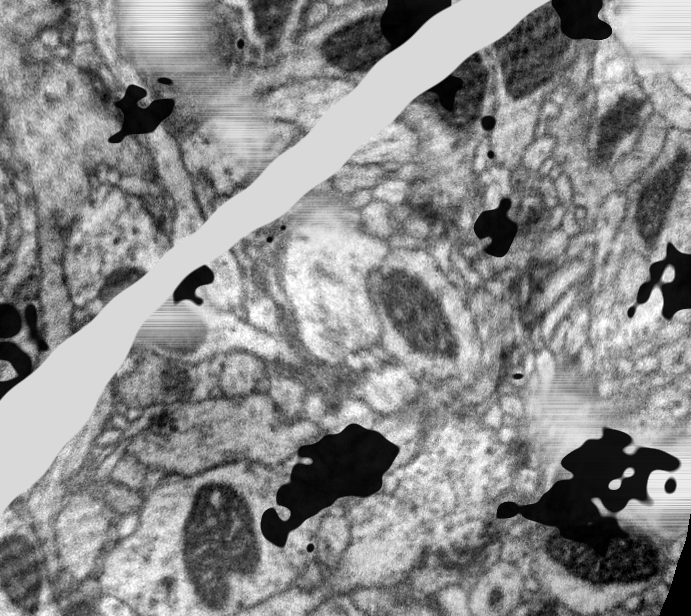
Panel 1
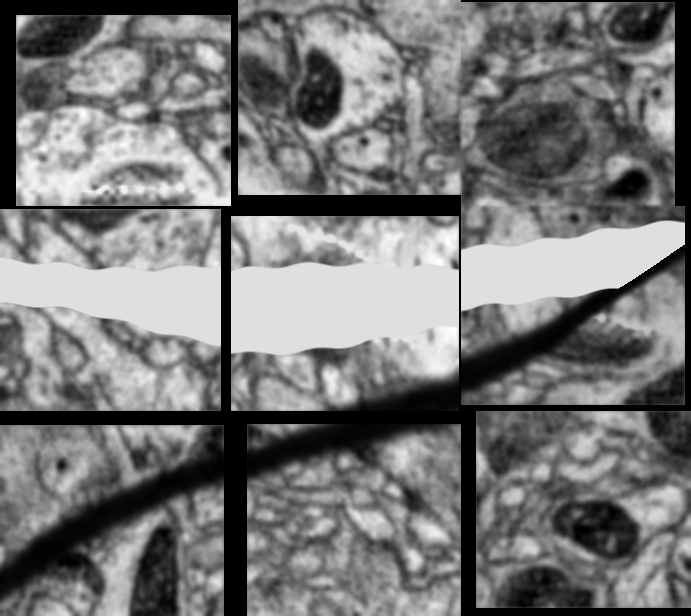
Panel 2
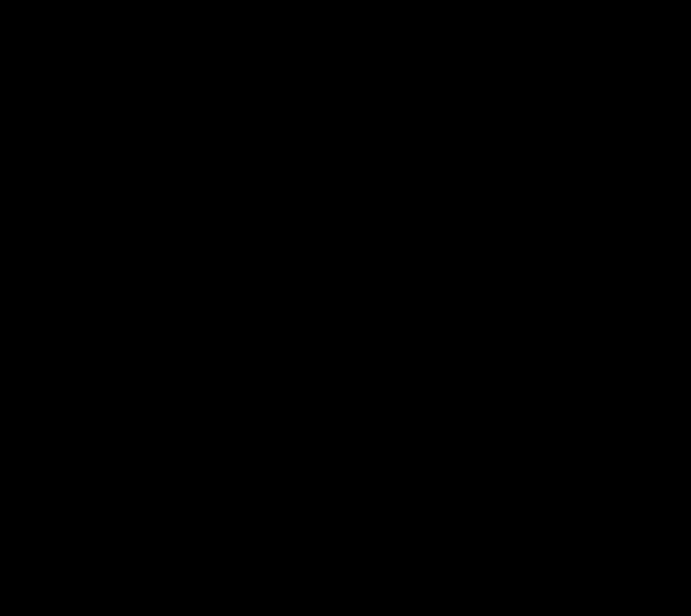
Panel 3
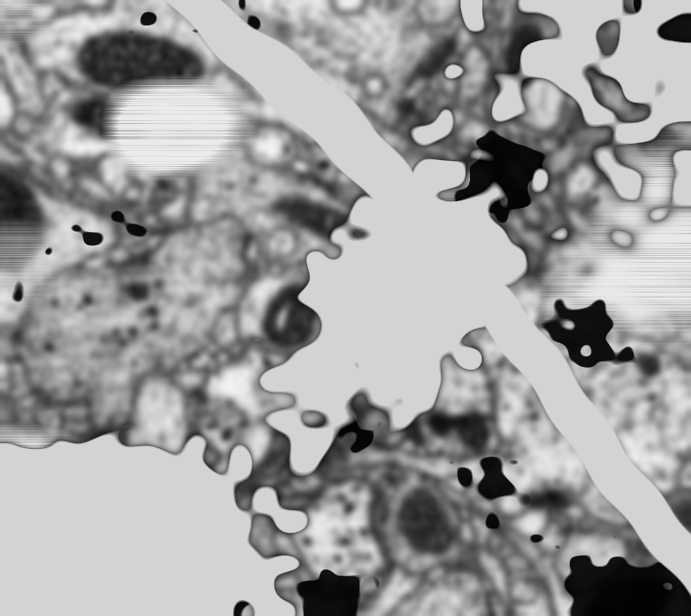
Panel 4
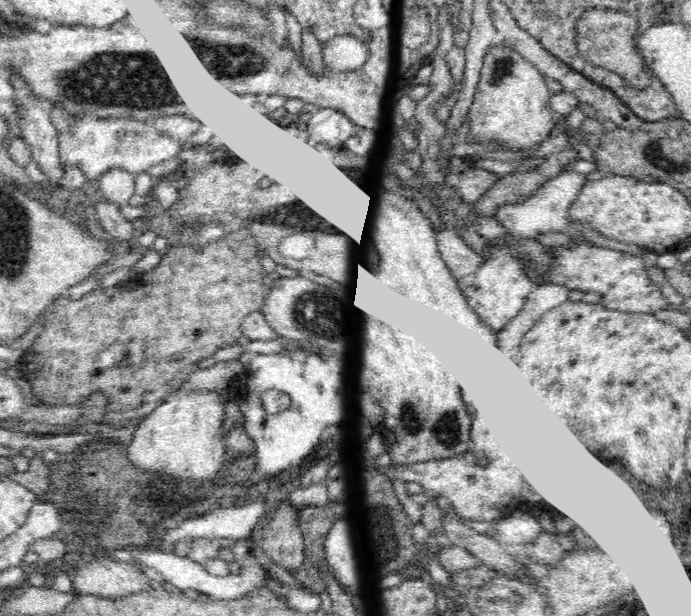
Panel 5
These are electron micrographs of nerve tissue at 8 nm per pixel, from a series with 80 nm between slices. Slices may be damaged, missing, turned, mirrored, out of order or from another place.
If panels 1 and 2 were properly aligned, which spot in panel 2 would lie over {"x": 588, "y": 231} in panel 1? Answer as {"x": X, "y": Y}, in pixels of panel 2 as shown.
{"x": 495, "y": 533}

